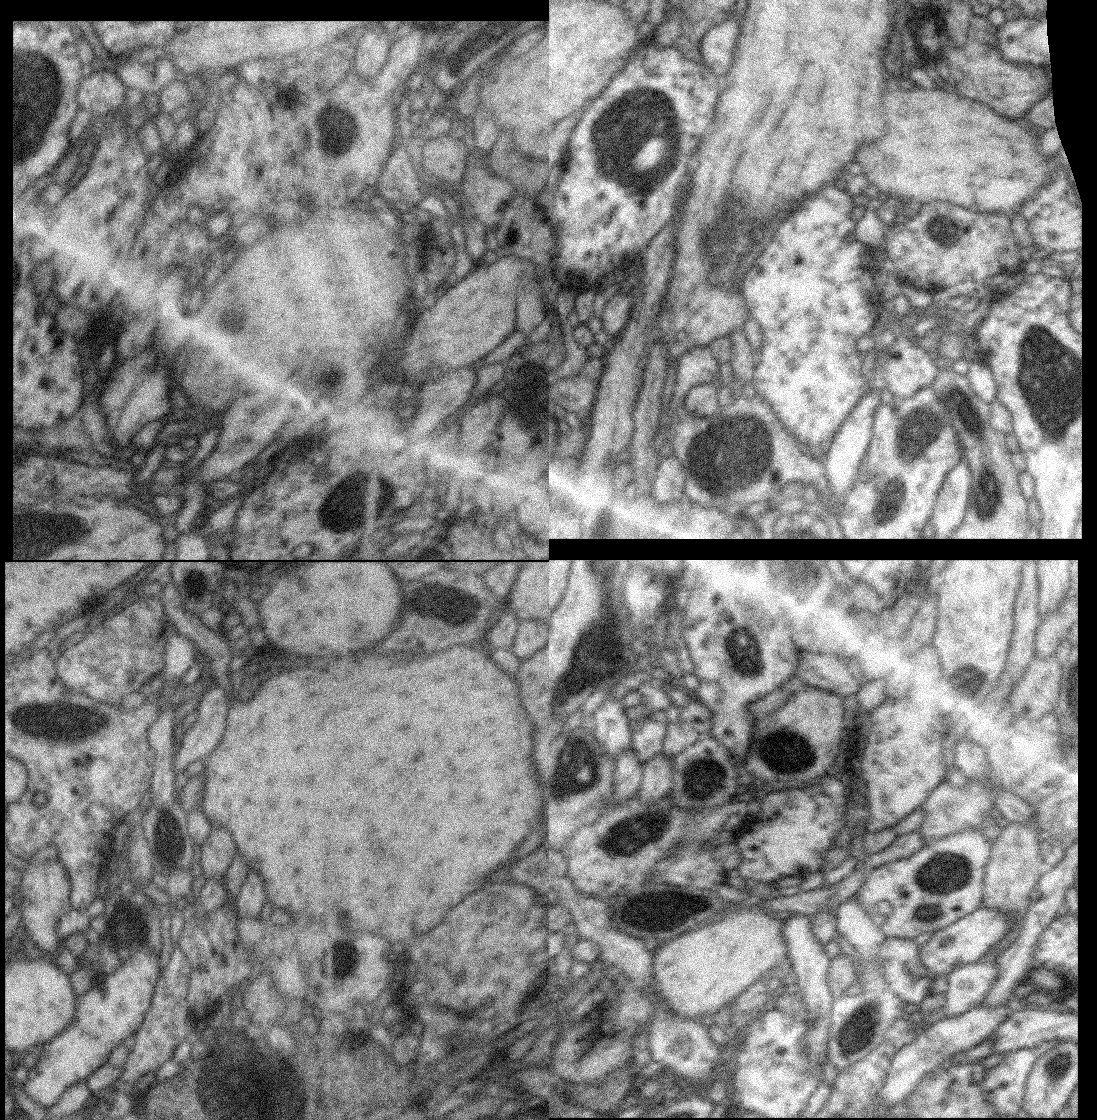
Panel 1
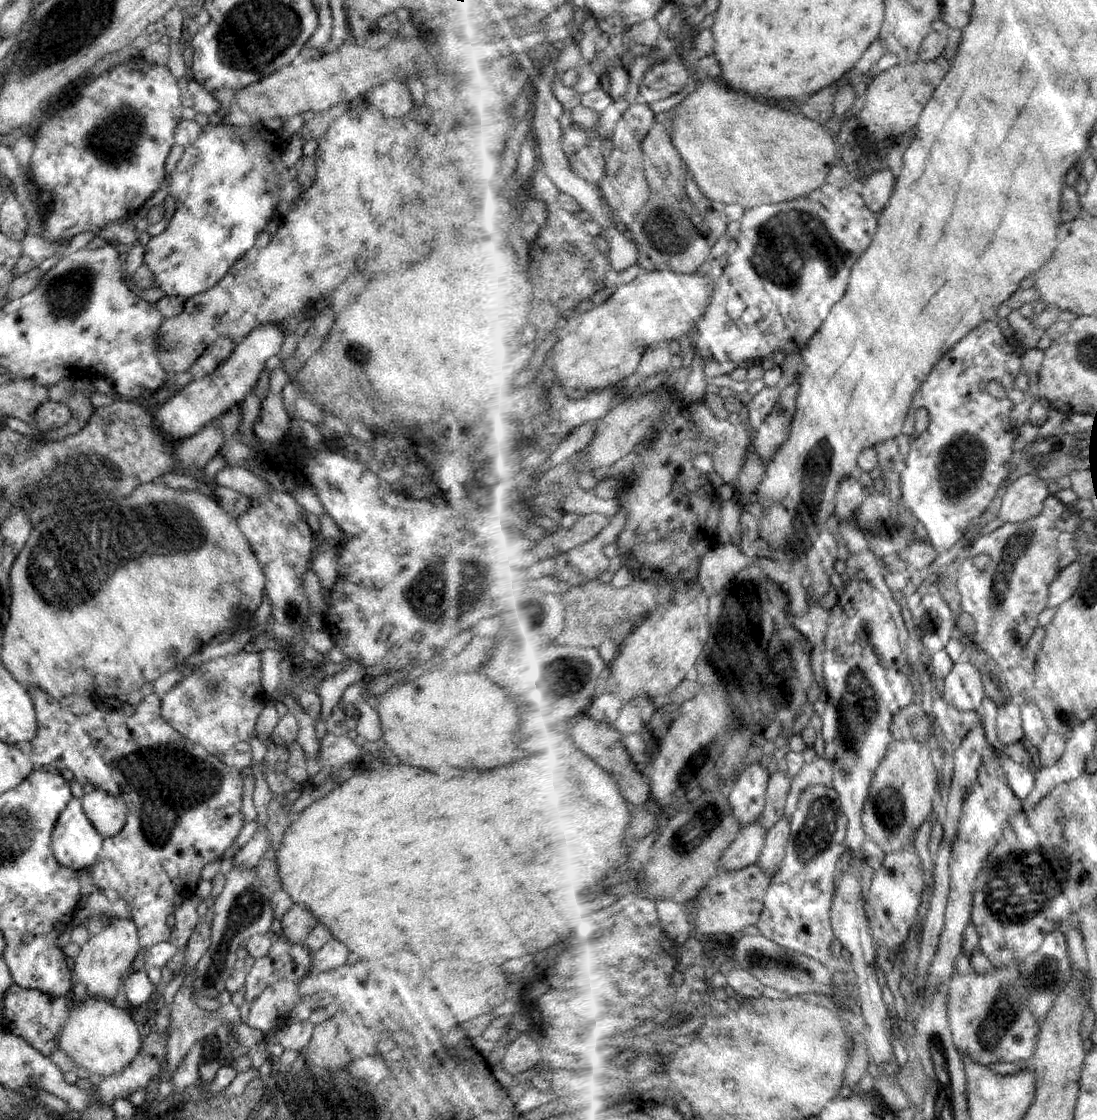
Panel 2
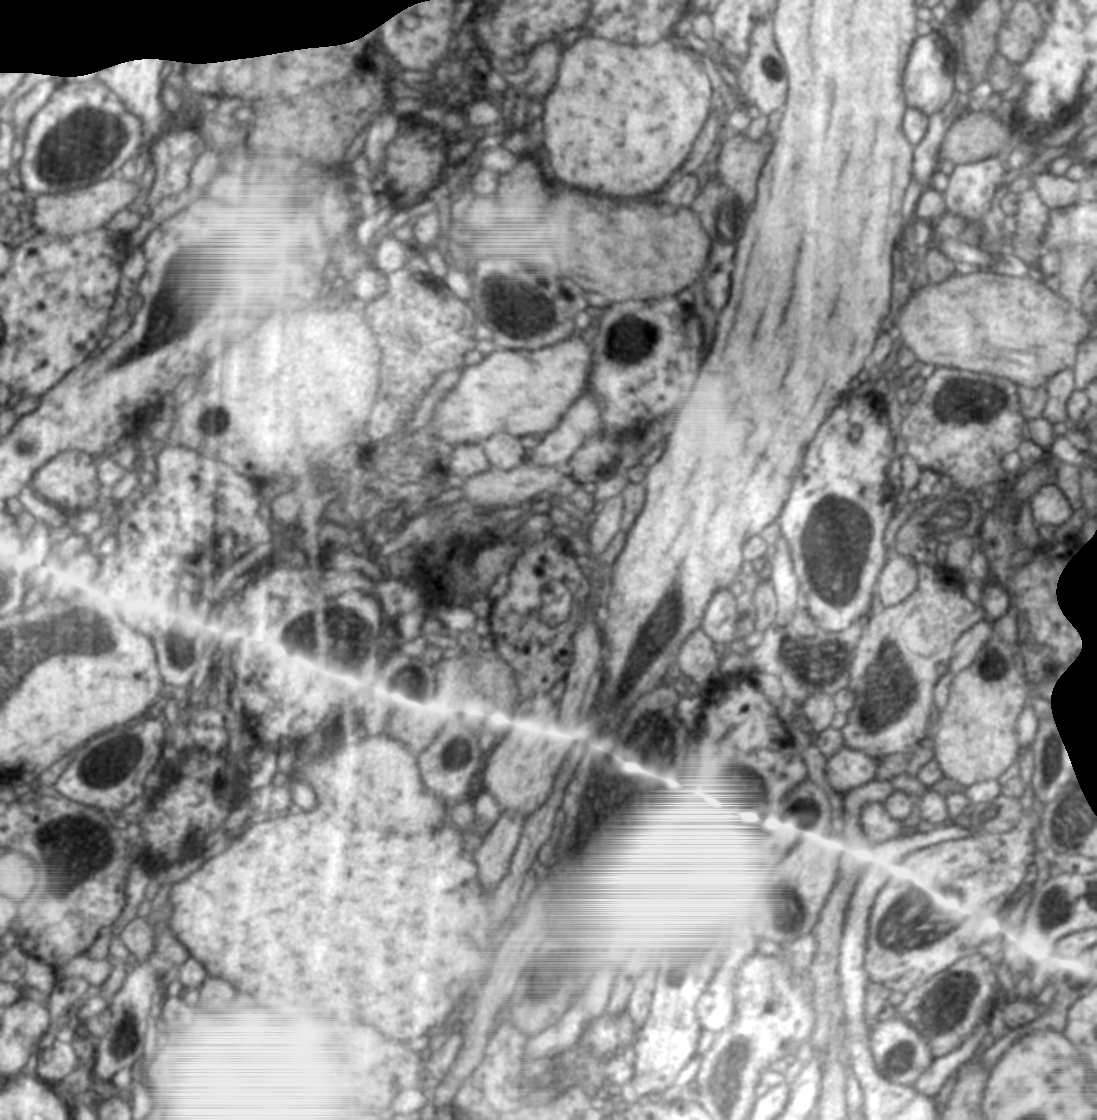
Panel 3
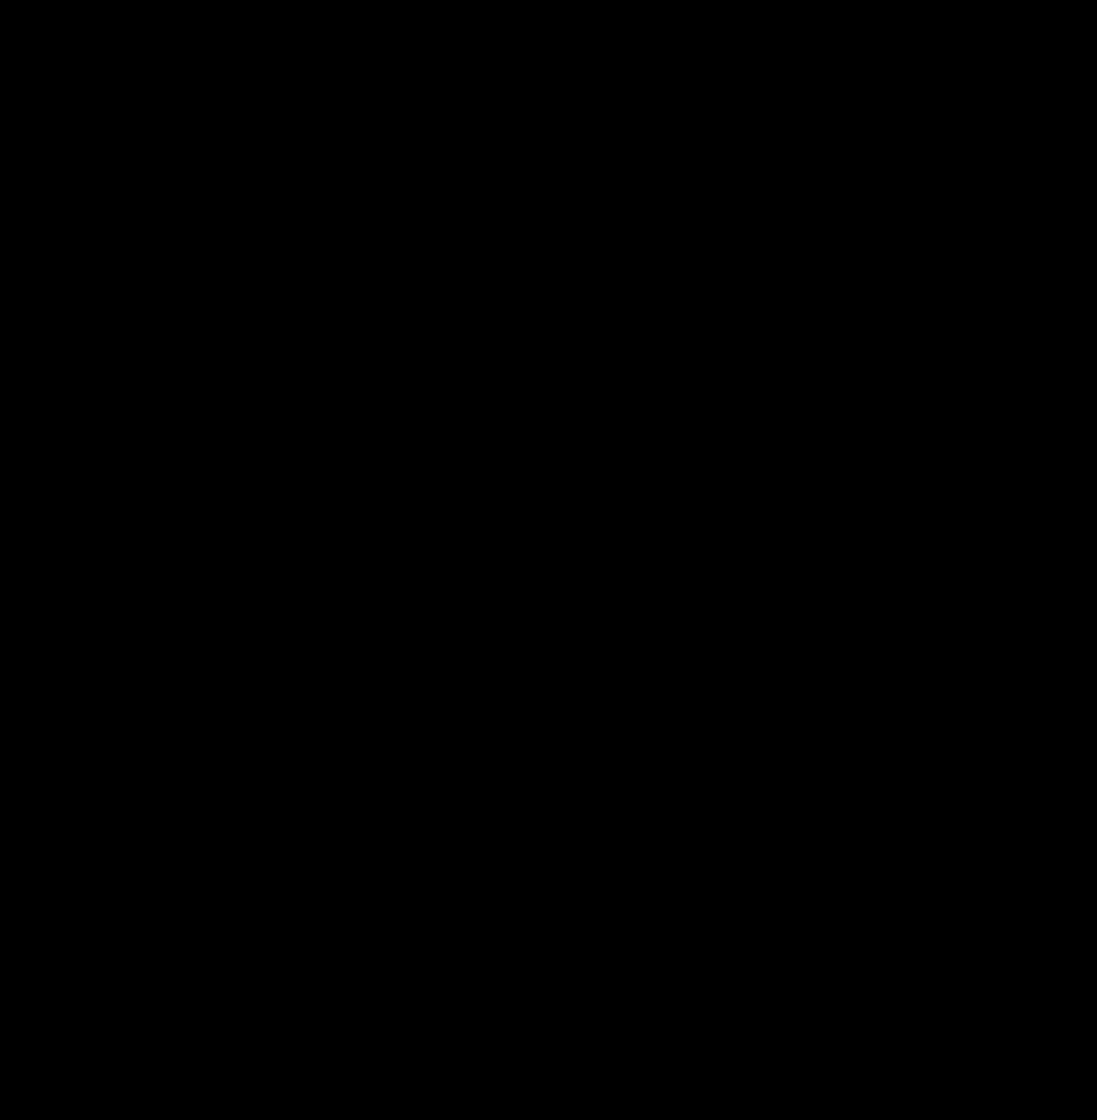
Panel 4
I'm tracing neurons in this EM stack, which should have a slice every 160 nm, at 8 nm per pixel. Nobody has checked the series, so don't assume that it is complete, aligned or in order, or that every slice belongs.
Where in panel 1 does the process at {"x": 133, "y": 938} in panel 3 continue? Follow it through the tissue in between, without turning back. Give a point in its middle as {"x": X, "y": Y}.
{"x": 197, "y": 743}

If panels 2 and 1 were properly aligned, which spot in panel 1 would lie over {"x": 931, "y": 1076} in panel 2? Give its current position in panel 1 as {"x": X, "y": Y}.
{"x": 860, "y": 947}

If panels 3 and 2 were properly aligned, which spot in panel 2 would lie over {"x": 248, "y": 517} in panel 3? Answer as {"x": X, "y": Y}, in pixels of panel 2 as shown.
{"x": 390, "y": 468}

